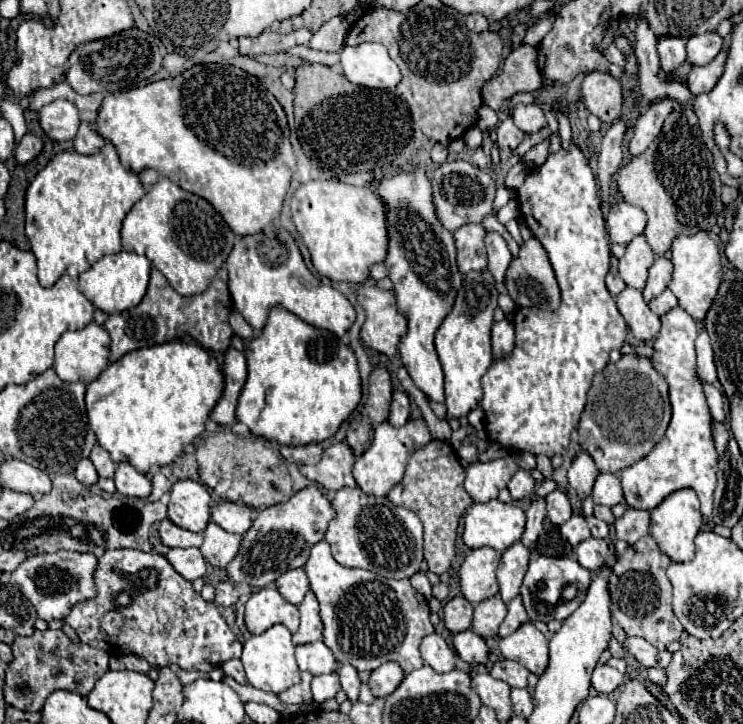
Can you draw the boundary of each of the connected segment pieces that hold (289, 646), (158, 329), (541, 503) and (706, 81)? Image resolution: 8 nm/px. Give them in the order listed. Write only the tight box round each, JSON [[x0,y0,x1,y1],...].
[[241,624,299,694],[105,268,233,362],[521,498,547,546],[687,52,727,96]]

